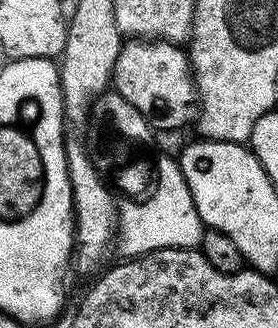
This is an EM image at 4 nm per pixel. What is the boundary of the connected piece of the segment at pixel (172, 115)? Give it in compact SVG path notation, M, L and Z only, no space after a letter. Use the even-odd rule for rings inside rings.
M157 40L123 41L114 64L112 90L124 96L155 131L178 130L195 121L198 92L187 51L181 45Z

